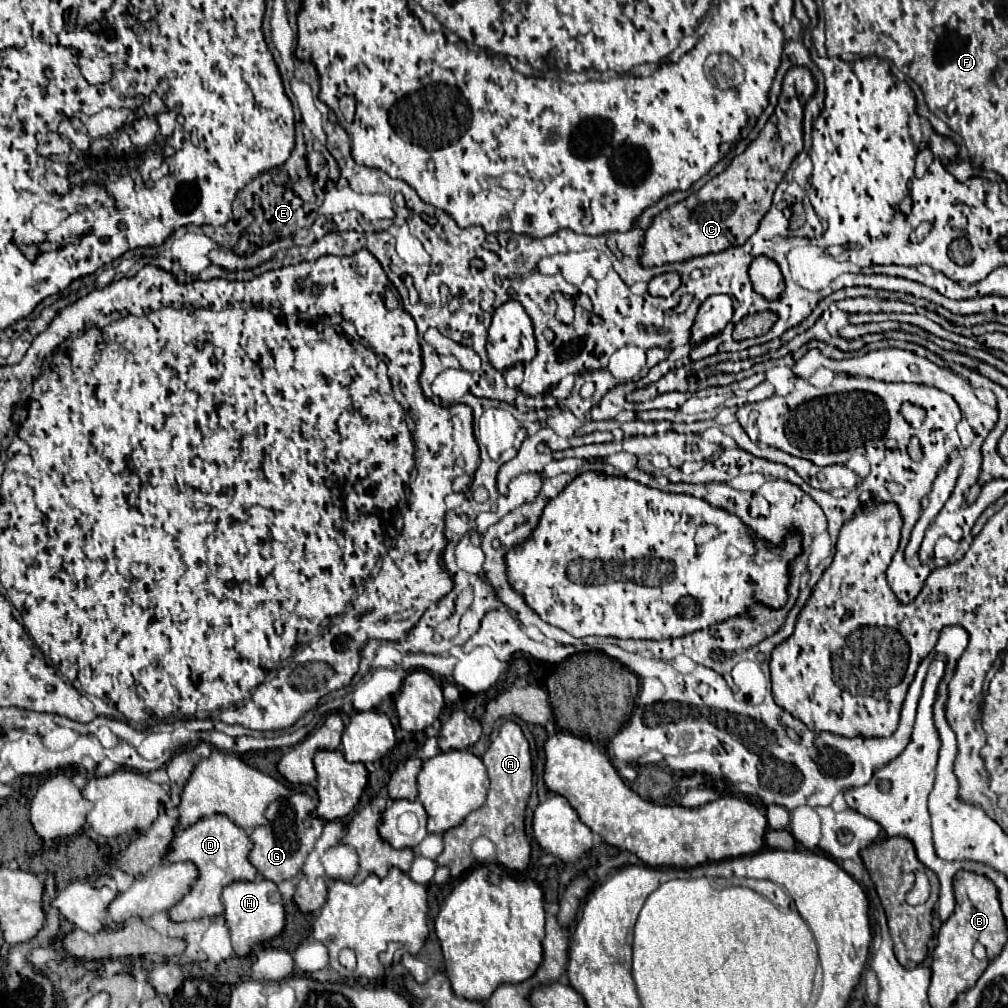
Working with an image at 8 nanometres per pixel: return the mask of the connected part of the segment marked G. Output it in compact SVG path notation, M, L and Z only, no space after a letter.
M293 792L291 796L269 804L269 808L265 810L265 818L269 820L269 824L257 826L249 836L253 842L249 862L263 874L265 880L279 884L283 880L295 878L301 872L301 866L313 850L315 840L319 838L325 822L319 816L315 816L315 804L303 792Z

